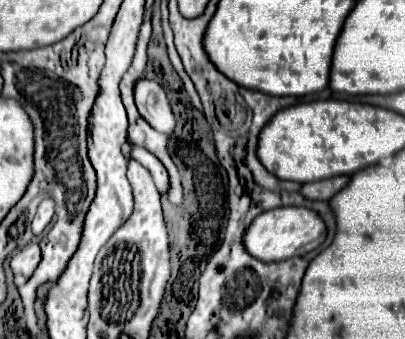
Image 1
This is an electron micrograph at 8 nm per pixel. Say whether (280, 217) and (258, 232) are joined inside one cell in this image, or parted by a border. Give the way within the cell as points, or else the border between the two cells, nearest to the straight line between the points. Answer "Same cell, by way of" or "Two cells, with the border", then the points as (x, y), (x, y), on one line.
Same cell, by way of (273, 235), (256, 236)

